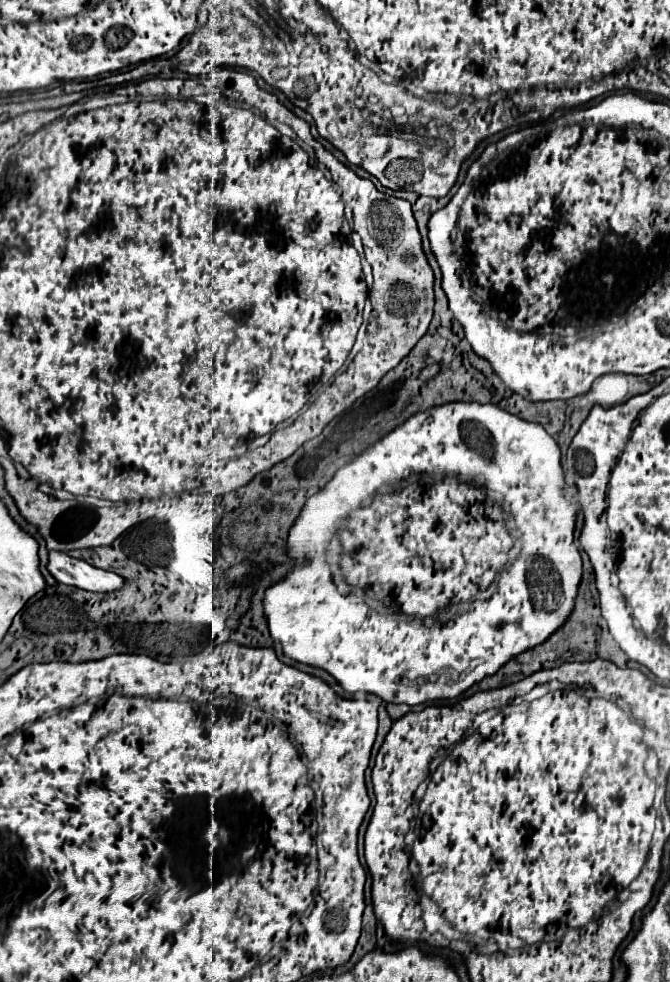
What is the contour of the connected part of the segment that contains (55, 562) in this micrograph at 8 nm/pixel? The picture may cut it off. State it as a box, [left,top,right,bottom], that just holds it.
[46,551,124,593]

